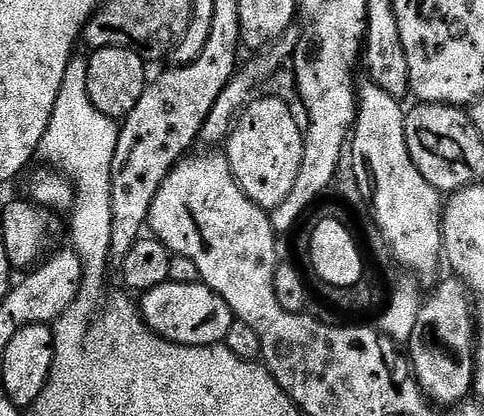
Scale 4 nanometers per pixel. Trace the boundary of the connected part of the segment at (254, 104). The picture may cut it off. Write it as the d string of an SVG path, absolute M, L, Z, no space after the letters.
M279 97L252 100L242 110L239 119L239 126L228 139L225 150L235 182L257 207L268 211L281 207L281 203L289 199L289 191L293 191L297 175L303 166L304 130L301 125L299 129L298 119Z

